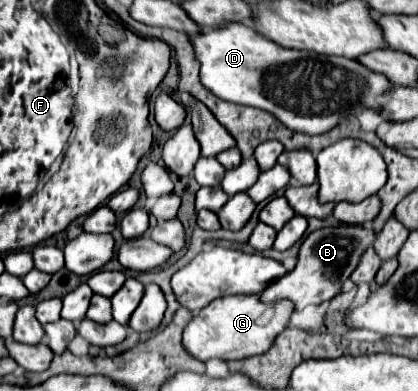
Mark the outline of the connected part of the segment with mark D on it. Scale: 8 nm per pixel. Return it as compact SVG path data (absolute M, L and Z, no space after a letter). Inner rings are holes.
M231 22L223 28L203 30L203 34L191 36L191 42L197 52L197 60L201 62L201 82L207 90L211 90L217 98L233 104L253 106L273 114L285 128L301 134L325 134L333 130L341 120L353 114L357 108L369 108L379 112L385 104L385 94L393 88L391 80L379 72L365 68L359 60L325 56L317 52L301 52L289 50L273 40L267 40L263 34L255 32L255 28Z

